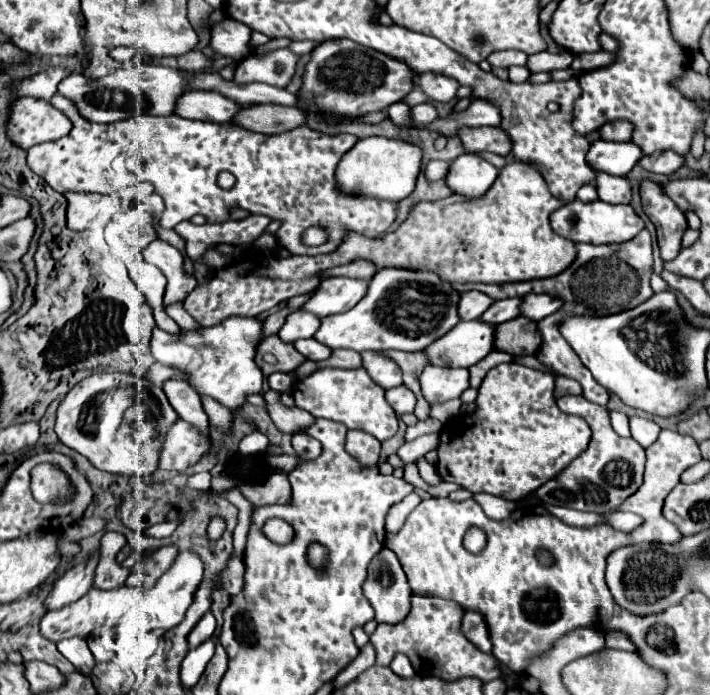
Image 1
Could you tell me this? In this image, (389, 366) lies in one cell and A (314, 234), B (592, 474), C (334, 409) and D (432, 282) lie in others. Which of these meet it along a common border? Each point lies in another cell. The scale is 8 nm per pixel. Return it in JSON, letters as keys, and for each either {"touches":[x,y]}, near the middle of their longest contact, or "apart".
{"A":"apart","B":"apart","C":{"touches":[372,379]},"D":{"touches":[372,351]}}

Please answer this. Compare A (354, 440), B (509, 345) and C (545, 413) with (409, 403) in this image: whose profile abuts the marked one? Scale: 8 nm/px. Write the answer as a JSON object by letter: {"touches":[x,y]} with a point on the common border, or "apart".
{"A":"apart","B":"apart","C":"apart"}

